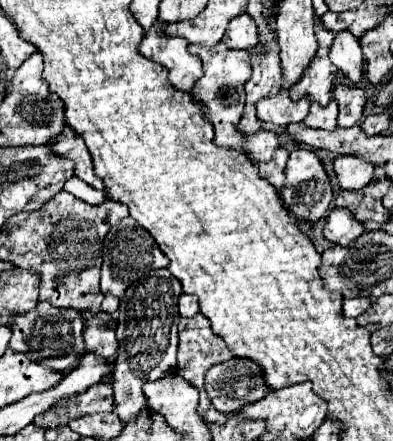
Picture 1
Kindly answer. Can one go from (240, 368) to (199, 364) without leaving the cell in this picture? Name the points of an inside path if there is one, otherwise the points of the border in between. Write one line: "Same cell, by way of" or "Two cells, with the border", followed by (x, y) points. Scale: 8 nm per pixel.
Two cells, with the border (229, 415), (214, 409), (204, 385), (206, 373), (214, 365), (228, 361), (233, 356)

